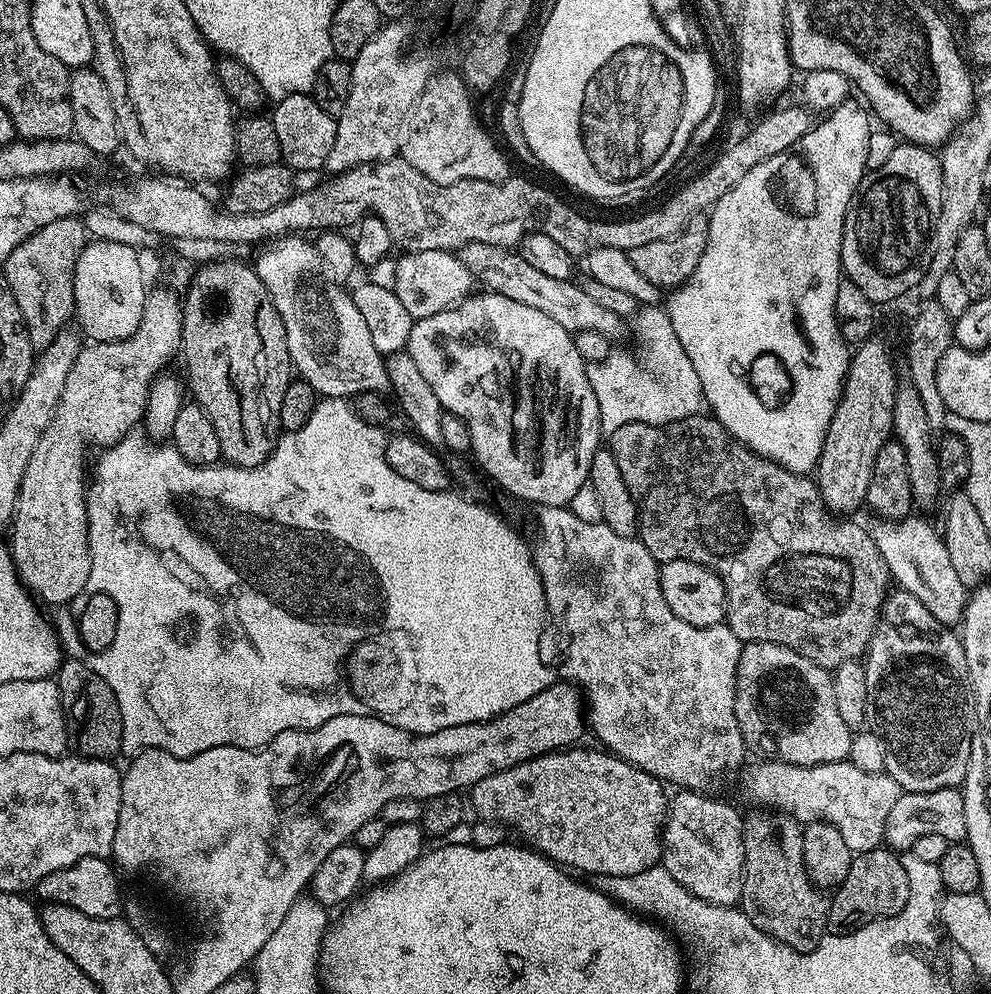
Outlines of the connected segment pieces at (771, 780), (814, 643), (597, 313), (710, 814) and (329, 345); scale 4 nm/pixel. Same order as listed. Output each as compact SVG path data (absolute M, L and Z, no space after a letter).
M767 758L753 768L745 767L744 792L753 800L753 805L764 810L775 810L791 816L797 822L825 820L830 822L846 838L846 846L855 854L869 852L881 847L886 818L902 791L886 771L867 772L858 770L850 762L798 766L783 764L780 760Z
M708 414L687 416L678 422L669 424L628 424L618 426L610 432L606 446L612 452L614 462L618 464L618 474L626 484L626 490L636 503L636 519L638 521L638 538L650 550L650 554L658 562L666 560L689 560L706 566L716 572L724 587L726 601L726 623L741 642L761 640L774 642L778 646L793 648L798 654L810 658L810 662L819 668L835 670L847 660L860 660L867 653L872 634L876 631L876 622L884 607L884 598L890 588L888 567L867 527L851 524L851 519L844 518L841 524L832 524L833 513L824 507L820 490L815 479L807 475L786 470L780 464L751 452L744 444L740 444L715 418Z
M467 244L459 249L460 261L470 270L470 274L489 292L497 292L506 298L514 298L514 302L523 302L525 306L534 306L534 310L542 310L542 314L558 322L567 332L595 332L598 336L613 338L620 332L621 317L605 310L586 294L579 283L572 280L559 280L542 274L542 270L530 266L519 251L495 248L485 244Z
M680 790L671 797L662 829L662 867L690 894L707 904L736 906L744 881L742 812L700 790Z
M289 234L271 241L260 252L254 261L258 278L266 286L278 314L282 318L282 326L286 326L286 346L292 359L293 369L299 379L305 380L309 386L324 398L355 398L362 392L389 391L388 372L384 369L385 357L374 346L370 338L370 330L362 319L362 314L354 306L351 295L343 292L330 279L324 266L324 259L318 254L315 243L308 244L303 235Z

